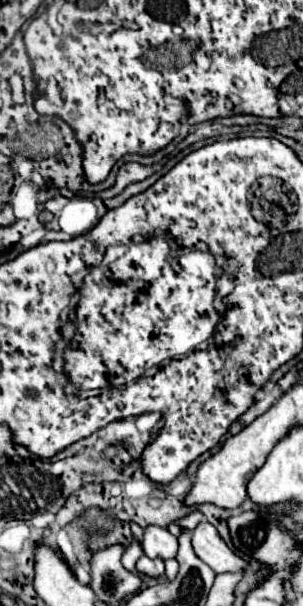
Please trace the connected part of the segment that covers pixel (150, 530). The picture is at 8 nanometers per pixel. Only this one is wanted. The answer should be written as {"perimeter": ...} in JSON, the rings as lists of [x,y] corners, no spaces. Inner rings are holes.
{"perimeter":[[[147,526],[143,530],[143,550],[149,558],[173,558],[177,554],[177,538],[161,526]]]}

